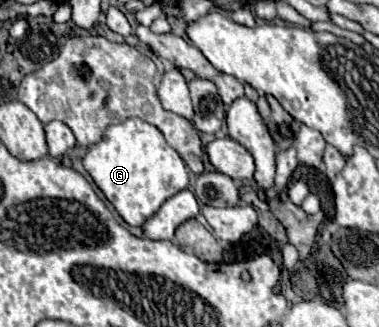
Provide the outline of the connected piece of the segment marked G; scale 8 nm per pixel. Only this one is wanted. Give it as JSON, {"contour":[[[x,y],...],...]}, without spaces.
{"contour":[[[138,117],[110,125],[102,139],[88,147],[82,161],[84,169],[116,207],[120,217],[134,227],[140,227],[166,199],[188,187],[188,169],[184,159],[166,143],[158,127]]]}

